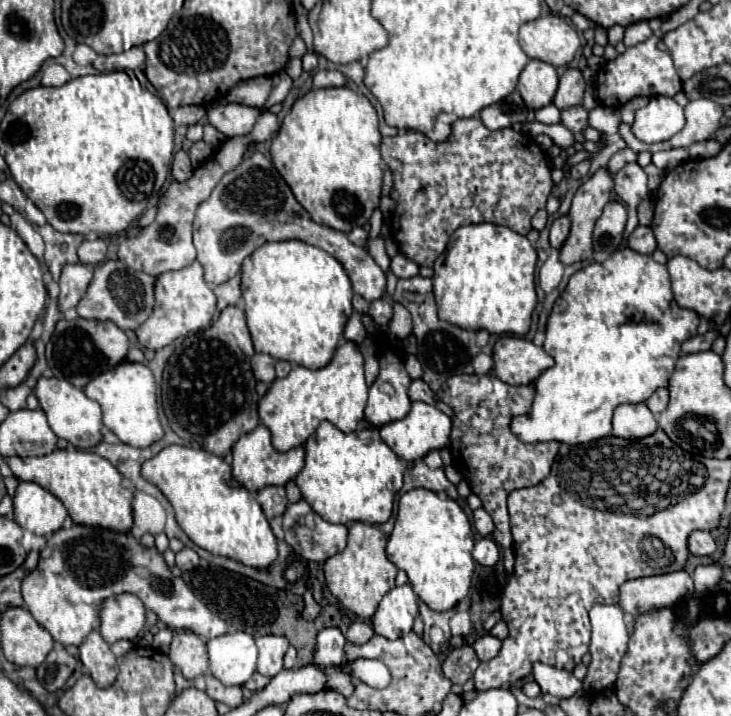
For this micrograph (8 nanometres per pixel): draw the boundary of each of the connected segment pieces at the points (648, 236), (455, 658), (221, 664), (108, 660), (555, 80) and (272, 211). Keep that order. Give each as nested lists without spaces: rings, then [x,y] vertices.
[[[637,226],[635,232],[627,238],[627,246],[641,254],[653,254],[653,250],[657,248],[657,242],[649,226]]]
[[[463,644],[461,648],[453,648],[447,654],[442,670],[453,684],[465,684],[477,670],[477,666],[479,666],[479,658],[475,650],[469,644]]]
[[[229,632],[207,642],[209,672],[225,686],[243,686],[255,672],[257,646],[251,634]]]
[[[93,630],[79,646],[79,658],[97,686],[109,688],[115,682],[119,672],[117,656],[111,652],[109,644],[97,630]]]
[[[531,60],[519,76],[517,92],[525,100],[527,108],[537,110],[553,102],[557,84],[559,84],[559,76],[553,66],[541,60]]]
[[[261,152],[249,154],[235,170],[227,172],[221,178],[221,182],[215,186],[215,190],[211,192],[211,196],[197,208],[195,224],[193,224],[193,242],[195,242],[195,248],[197,248],[197,260],[201,262],[201,266],[205,270],[205,280],[209,284],[213,284],[213,286],[223,284],[229,278],[233,278],[241,270],[241,262],[249,254],[253,254],[253,250],[259,248],[263,242],[291,240],[291,238],[297,238],[297,240],[303,240],[303,242],[307,242],[311,246],[323,248],[325,252],[329,252],[331,256],[335,256],[343,264],[343,268],[347,270],[349,278],[351,278],[351,284],[353,284],[353,290],[357,294],[361,294],[367,302],[373,302],[373,300],[377,300],[377,298],[383,296],[383,292],[385,292],[385,272],[377,266],[377,262],[373,260],[373,256],[369,254],[369,250],[363,248],[363,246],[355,246],[353,242],[349,242],[347,236],[345,236],[345,232],[333,230],[329,226],[315,224],[307,216],[307,210],[295,200],[293,192],[289,190],[289,186],[281,178],[281,174],[275,170],[275,166],[271,164],[271,160],[265,158]]]

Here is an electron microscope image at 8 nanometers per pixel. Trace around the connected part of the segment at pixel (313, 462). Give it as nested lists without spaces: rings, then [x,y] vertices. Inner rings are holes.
[[[321,422],[305,442],[305,466],[295,478],[301,496],[327,522],[383,524],[391,518],[393,500],[403,486],[403,464],[381,440],[377,428],[343,434],[331,422]]]

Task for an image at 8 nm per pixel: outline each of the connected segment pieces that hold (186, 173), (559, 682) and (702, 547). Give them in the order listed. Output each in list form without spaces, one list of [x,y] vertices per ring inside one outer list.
[[[179,150],[179,152],[175,154],[175,158],[173,158],[173,166],[171,166],[173,180],[177,180],[177,182],[185,182],[185,180],[191,178],[193,170],[195,170],[195,168],[193,168],[189,156],[187,156],[183,150]]]
[[[541,662],[533,666],[533,678],[541,686],[543,694],[551,694],[555,698],[571,698],[581,690],[581,682],[571,672],[557,670]]]
[[[705,530],[691,532],[687,544],[689,544],[689,552],[695,554],[695,556],[707,556],[707,554],[713,554],[715,552],[713,536],[709,532],[705,532]]]

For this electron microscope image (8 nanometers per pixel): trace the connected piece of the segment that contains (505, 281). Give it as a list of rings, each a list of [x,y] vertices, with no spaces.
[[[469,224],[457,228],[433,266],[439,318],[465,330],[525,336],[537,304],[535,264],[537,252],[531,242],[507,226]]]

